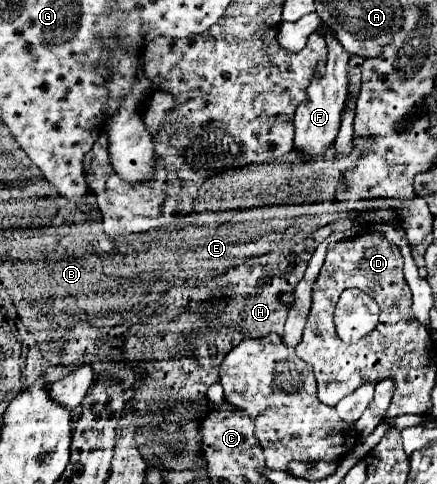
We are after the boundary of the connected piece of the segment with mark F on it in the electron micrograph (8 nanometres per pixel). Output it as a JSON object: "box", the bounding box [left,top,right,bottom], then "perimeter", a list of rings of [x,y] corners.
{"box":[294,31,348,157],"perimeter":[[[326,31],[324,33],[326,45],[328,45],[328,57],[326,57],[326,71],[324,75],[316,73],[310,81],[310,85],[306,87],[306,101],[298,105],[296,109],[296,117],[294,117],[294,127],[296,127],[296,135],[294,135],[294,147],[304,151],[304,157],[314,157],[314,155],[322,155],[322,151],[336,139],[338,129],[340,129],[340,119],[342,119],[342,111],[346,105],[346,97],[348,97],[348,51],[338,43],[338,39],[334,37],[334,33]]]}

